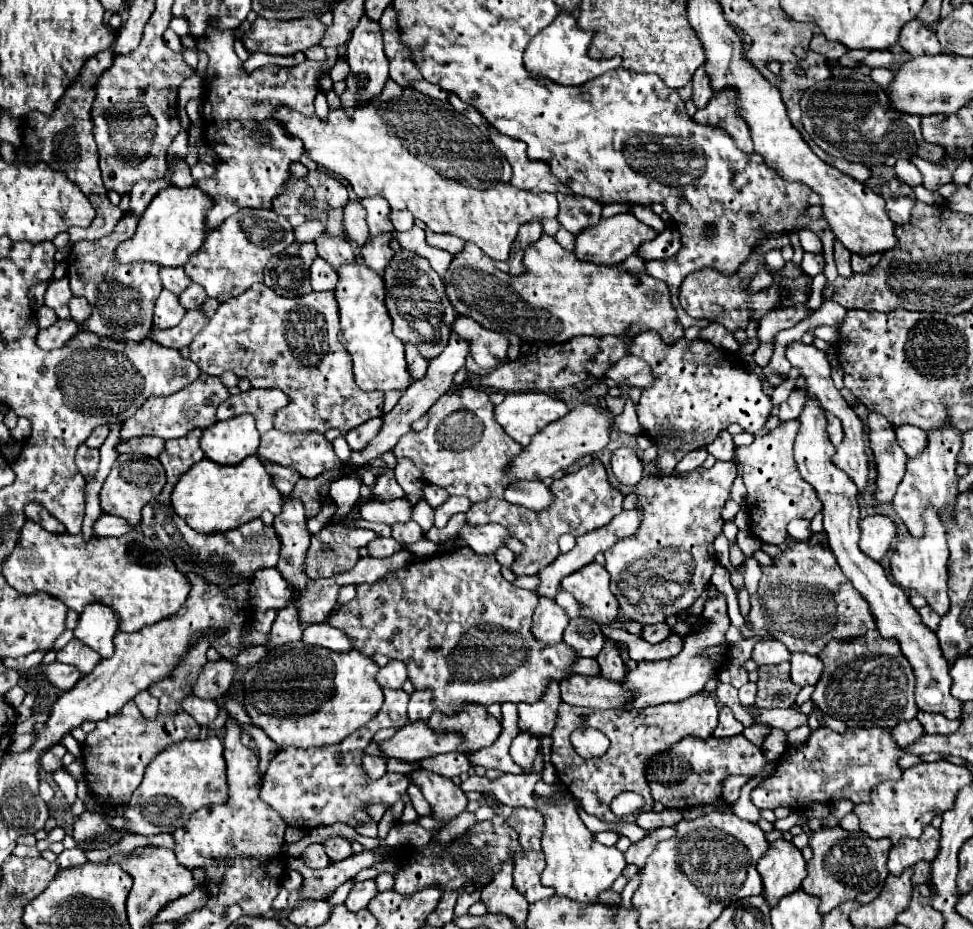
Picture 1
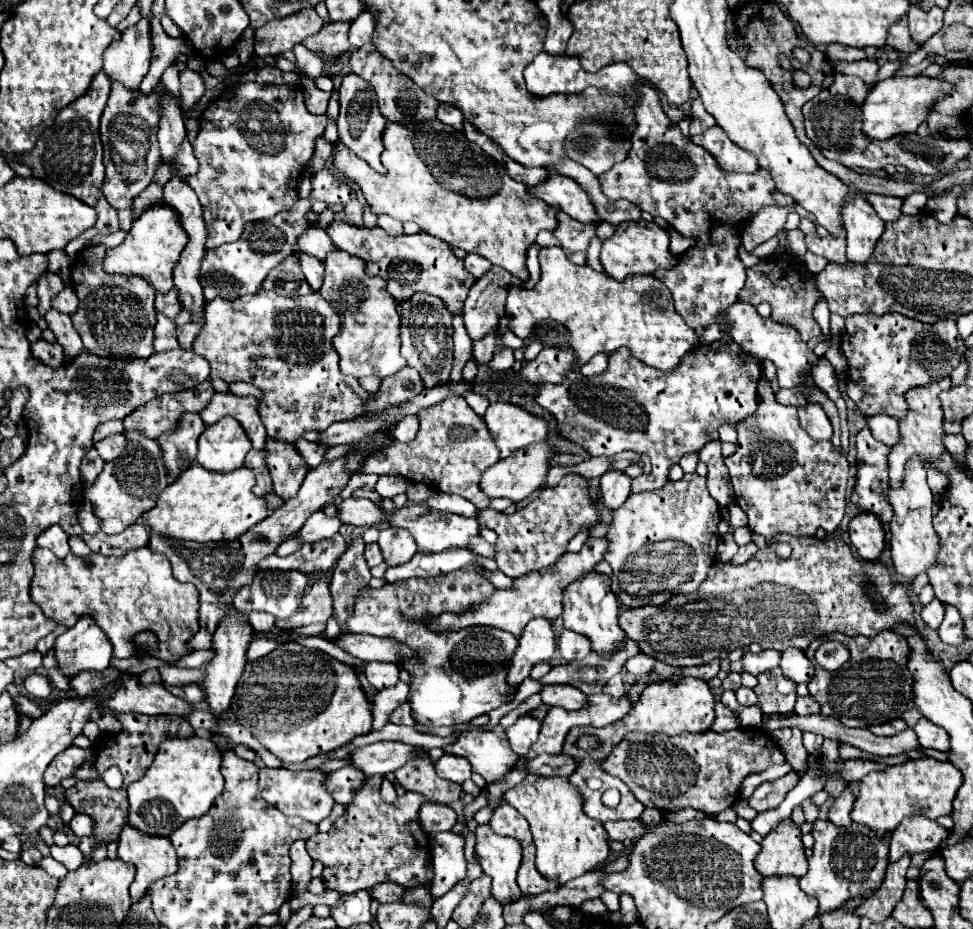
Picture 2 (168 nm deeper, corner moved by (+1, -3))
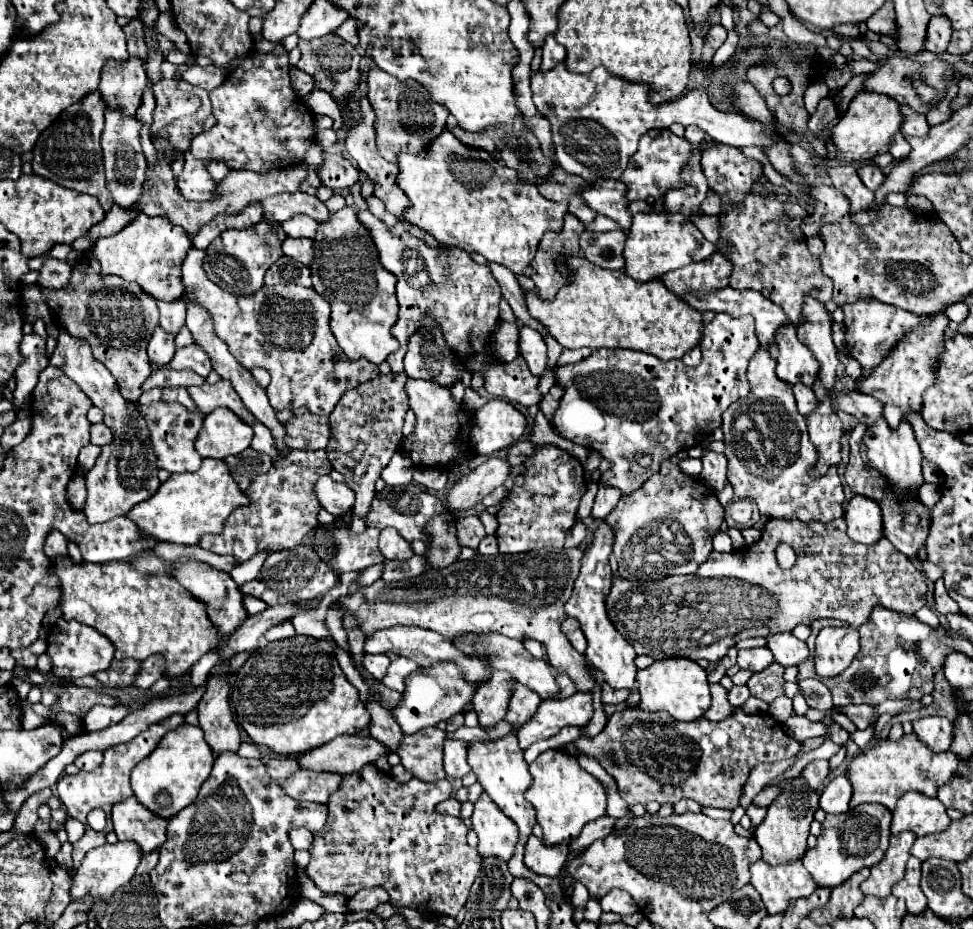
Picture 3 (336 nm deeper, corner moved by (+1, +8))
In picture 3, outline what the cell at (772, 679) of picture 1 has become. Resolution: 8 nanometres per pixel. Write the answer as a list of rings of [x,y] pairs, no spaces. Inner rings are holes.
[[[780,663],[768,665],[764,671],[754,673],[748,679],[748,689],[754,697],[772,703],[774,699],[784,695],[784,667]]]

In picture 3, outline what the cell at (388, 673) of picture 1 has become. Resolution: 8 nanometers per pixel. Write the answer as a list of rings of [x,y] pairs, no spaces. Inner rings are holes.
[[[366,653],[366,657],[364,657],[364,667],[366,667],[366,671],[368,671],[372,677],[376,677],[378,681],[386,675],[388,665],[390,665],[390,659],[388,659],[386,655],[368,655],[368,653]]]

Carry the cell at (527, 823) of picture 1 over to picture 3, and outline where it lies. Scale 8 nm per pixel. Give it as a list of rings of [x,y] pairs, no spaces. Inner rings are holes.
[[[530,835],[524,851],[524,865],[536,875],[558,877],[568,861],[568,845],[556,845],[556,849],[544,847],[544,843]]]

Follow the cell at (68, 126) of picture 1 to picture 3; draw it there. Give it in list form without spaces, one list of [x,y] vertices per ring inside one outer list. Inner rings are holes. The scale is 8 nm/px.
[[[98,89],[90,91],[78,103],[64,109],[56,117],[56,121],[52,121],[52,125],[38,137],[34,145],[32,167],[36,175],[46,177],[66,189],[74,189],[74,191],[98,197],[102,209],[110,211],[114,201],[104,185],[104,161],[102,161],[102,147],[100,147],[104,111],[106,111],[106,105]]]

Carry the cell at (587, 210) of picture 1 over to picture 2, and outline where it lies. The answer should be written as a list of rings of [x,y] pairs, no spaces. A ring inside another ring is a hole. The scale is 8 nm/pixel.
[[[560,212],[558,214],[558,228],[552,232],[558,242],[560,248],[568,254],[574,254],[578,250],[586,250],[590,240],[596,236],[596,226],[594,224],[584,224],[578,220],[572,220],[568,214]]]

